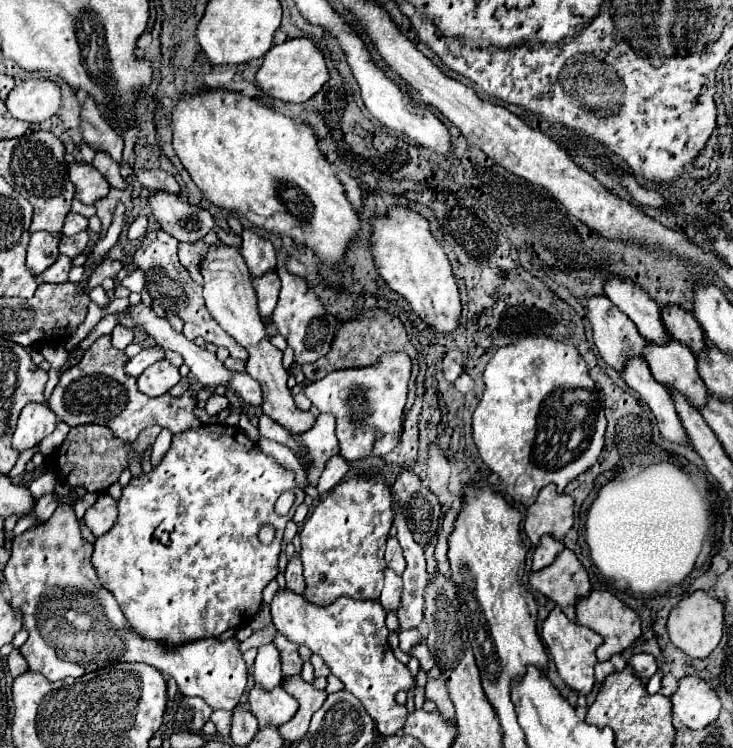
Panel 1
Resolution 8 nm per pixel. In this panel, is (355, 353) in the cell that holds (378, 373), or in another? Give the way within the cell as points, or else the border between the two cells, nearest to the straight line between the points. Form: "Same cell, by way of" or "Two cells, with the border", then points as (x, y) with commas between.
Two cells, with the border (307, 382), (311, 383), (322, 380), (329, 372), (345, 368), (372, 366), (382, 355), (394, 351), (405, 351), (411, 358)

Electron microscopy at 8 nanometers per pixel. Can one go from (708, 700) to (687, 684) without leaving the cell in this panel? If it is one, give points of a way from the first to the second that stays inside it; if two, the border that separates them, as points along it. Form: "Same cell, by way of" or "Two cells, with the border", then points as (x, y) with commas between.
Same cell, by way of (694, 693)

